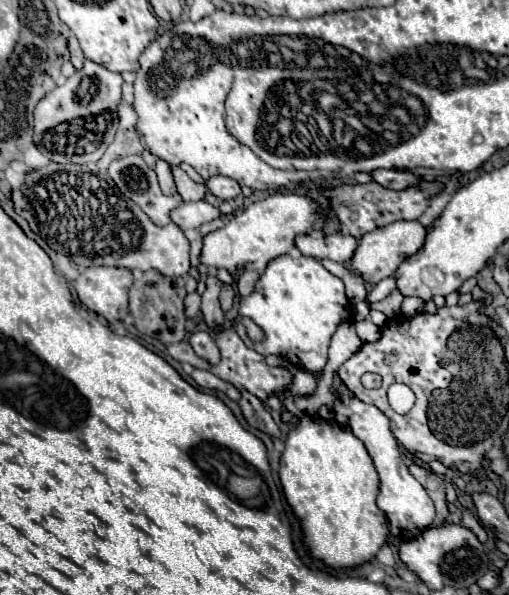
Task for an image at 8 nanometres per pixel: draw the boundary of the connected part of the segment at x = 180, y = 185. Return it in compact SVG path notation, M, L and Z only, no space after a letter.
M172 168L172 176L182 200L202 200L206 194L206 184L196 184L182 168Z

